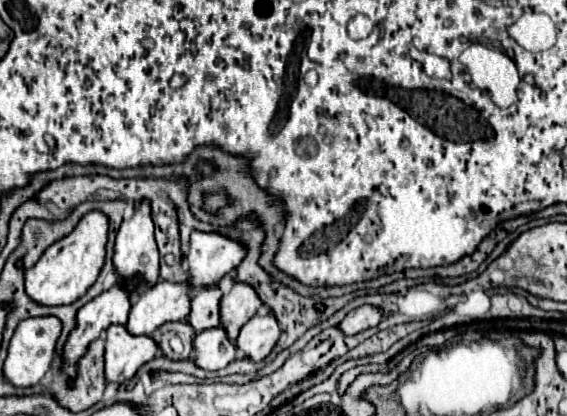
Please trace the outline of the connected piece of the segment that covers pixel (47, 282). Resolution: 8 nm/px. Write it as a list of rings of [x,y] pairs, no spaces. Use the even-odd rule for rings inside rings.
[[[102,212],[86,214],[80,224],[60,242],[54,242],[44,256],[36,262],[36,266],[24,272],[24,286],[30,300],[42,306],[60,306],[72,304],[94,284],[98,278],[104,254],[106,254],[106,234],[108,234],[108,220]]]

